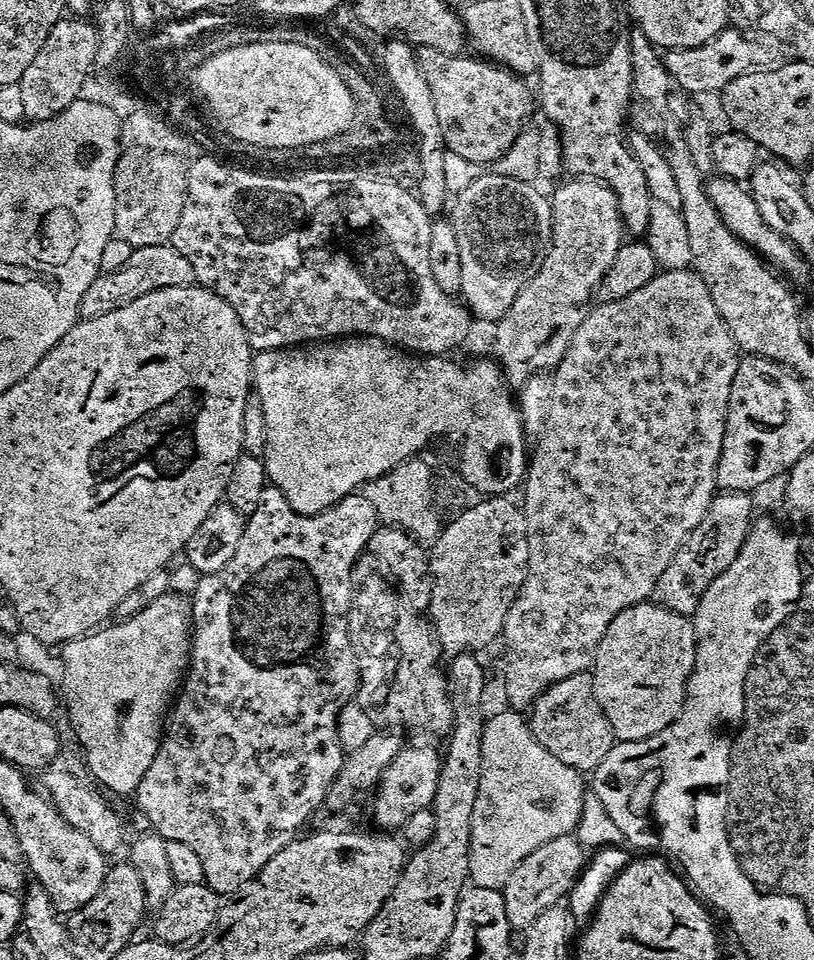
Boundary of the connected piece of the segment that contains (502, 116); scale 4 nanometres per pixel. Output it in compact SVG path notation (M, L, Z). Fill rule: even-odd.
M421 47L418 55L433 91L447 151L473 162L499 161L525 127L528 107L534 104L526 89L516 88L517 73L484 58L475 60L469 54L451 56L436 48Z

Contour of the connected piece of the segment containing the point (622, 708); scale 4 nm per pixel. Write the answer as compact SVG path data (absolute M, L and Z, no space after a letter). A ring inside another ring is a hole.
M659 602L635 604L614 618L594 657L594 683L596 701L600 703L617 741L651 740L653 736L663 733L681 715L692 673L696 671L697 647L693 621L678 612L666 611Z

